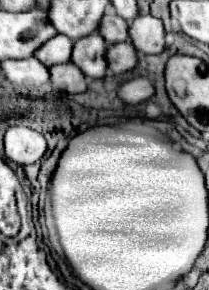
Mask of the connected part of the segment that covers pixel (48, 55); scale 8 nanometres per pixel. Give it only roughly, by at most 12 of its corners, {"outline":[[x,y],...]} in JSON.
{"outline":[[54,35],[34,51],[46,67],[70,61],[66,35]]}

